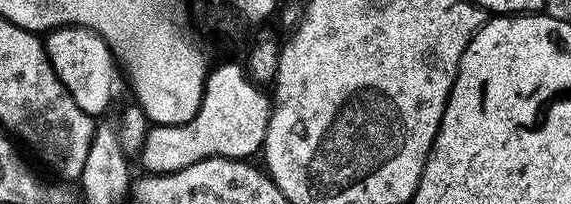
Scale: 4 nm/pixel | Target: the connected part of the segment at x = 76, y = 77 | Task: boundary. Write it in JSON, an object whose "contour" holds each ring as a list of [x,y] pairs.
{"contour":[[[57,27],[45,36],[44,42],[48,61],[64,89],[72,93],[72,101],[76,101],[76,105],[80,105],[84,113],[101,117],[114,99],[118,75],[120,79],[120,67],[110,51],[110,46],[86,27]]]}

